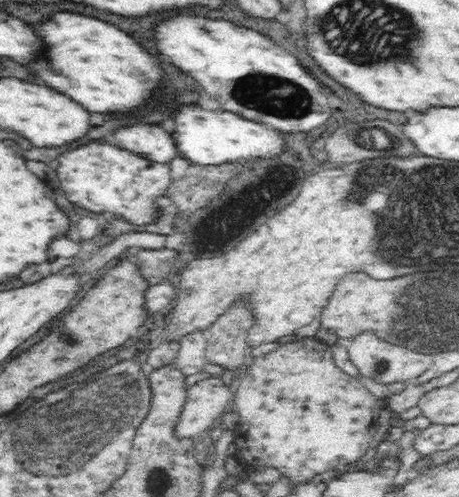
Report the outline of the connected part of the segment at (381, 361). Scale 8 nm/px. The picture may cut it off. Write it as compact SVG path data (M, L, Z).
M365 332L346 342L347 355L352 363L359 369L363 376L372 376L381 383L389 384L397 381L409 381L419 377L433 367L434 356L431 354L418 353L408 348L383 339L378 332Z

